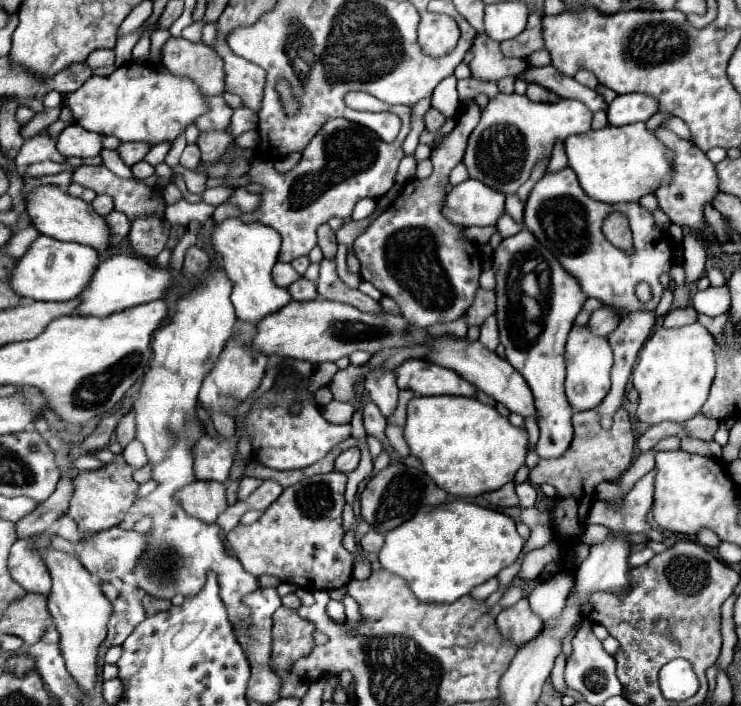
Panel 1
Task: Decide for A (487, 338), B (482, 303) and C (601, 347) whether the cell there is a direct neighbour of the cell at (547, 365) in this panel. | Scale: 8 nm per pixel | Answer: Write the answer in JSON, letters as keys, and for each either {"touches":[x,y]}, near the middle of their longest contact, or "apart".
{"A":{"touches":[497,328]},"B":{"touches":[495,301]},"C":{"touches":[564,371]}}

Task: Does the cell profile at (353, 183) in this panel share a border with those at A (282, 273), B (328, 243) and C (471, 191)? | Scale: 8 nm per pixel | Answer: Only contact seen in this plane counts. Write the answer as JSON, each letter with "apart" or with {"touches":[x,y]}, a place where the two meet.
{"A":{"touches":[283,261]},"B":{"touches":[316,234]},"C":"apart"}

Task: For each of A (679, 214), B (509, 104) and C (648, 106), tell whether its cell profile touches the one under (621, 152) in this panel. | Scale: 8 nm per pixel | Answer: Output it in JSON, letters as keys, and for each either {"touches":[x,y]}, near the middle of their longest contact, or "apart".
{"A":{"touches":[672,162]},"B":{"touches":[576,134]},"C":{"touches":[626,124]}}

